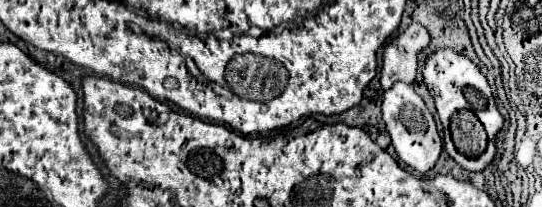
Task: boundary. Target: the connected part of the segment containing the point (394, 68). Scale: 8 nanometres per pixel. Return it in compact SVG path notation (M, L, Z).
M411 23L383 49L383 67L379 83L389 89L395 81L411 85L417 73L417 53L429 45L429 33L423 25Z

